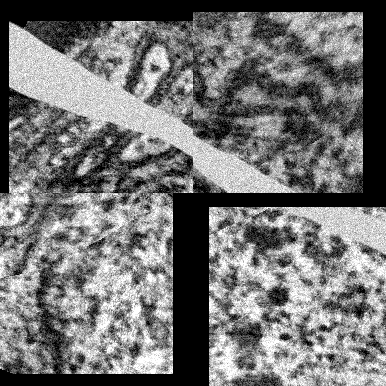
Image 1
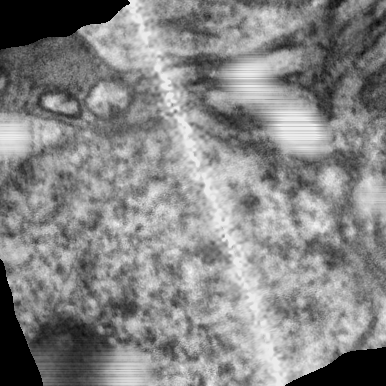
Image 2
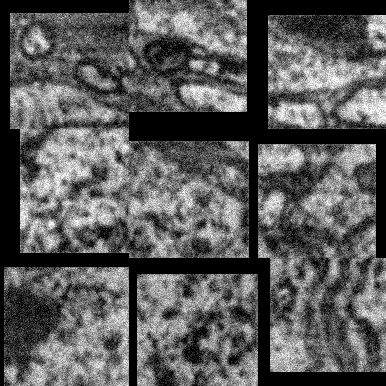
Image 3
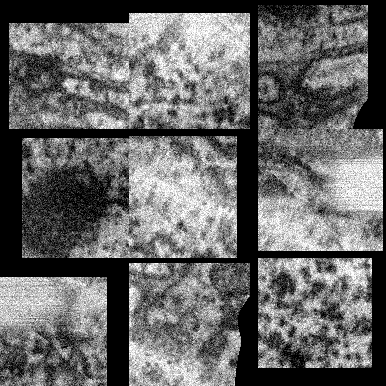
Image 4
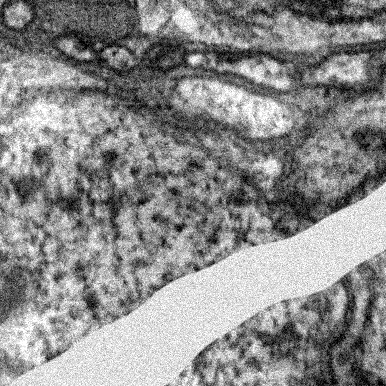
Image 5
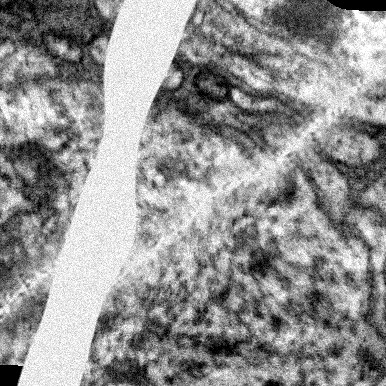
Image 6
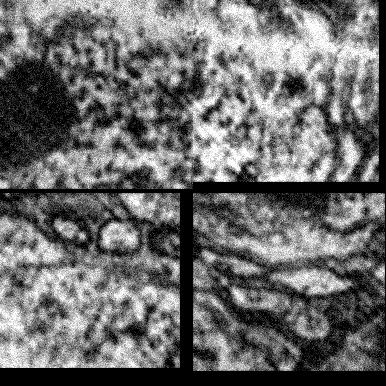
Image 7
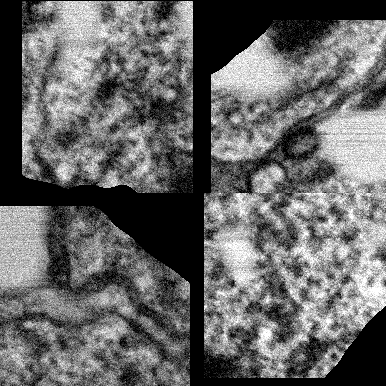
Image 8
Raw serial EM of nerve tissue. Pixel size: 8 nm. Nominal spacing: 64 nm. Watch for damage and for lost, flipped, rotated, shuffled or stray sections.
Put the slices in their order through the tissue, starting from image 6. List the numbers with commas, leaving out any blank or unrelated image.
6, 8, 7, 2, 1, 4, 3, 5

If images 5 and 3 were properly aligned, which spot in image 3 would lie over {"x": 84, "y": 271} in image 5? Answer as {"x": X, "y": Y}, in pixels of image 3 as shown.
{"x": 103, "y": 310}

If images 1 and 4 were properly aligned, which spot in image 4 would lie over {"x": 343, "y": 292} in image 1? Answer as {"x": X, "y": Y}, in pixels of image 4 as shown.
{"x": 312, "y": 338}

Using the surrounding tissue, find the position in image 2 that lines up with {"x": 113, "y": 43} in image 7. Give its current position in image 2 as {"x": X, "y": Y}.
{"x": 125, "y": 274}

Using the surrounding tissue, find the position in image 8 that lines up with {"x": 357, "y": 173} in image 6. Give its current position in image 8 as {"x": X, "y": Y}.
{"x": 53, "y": 272}

